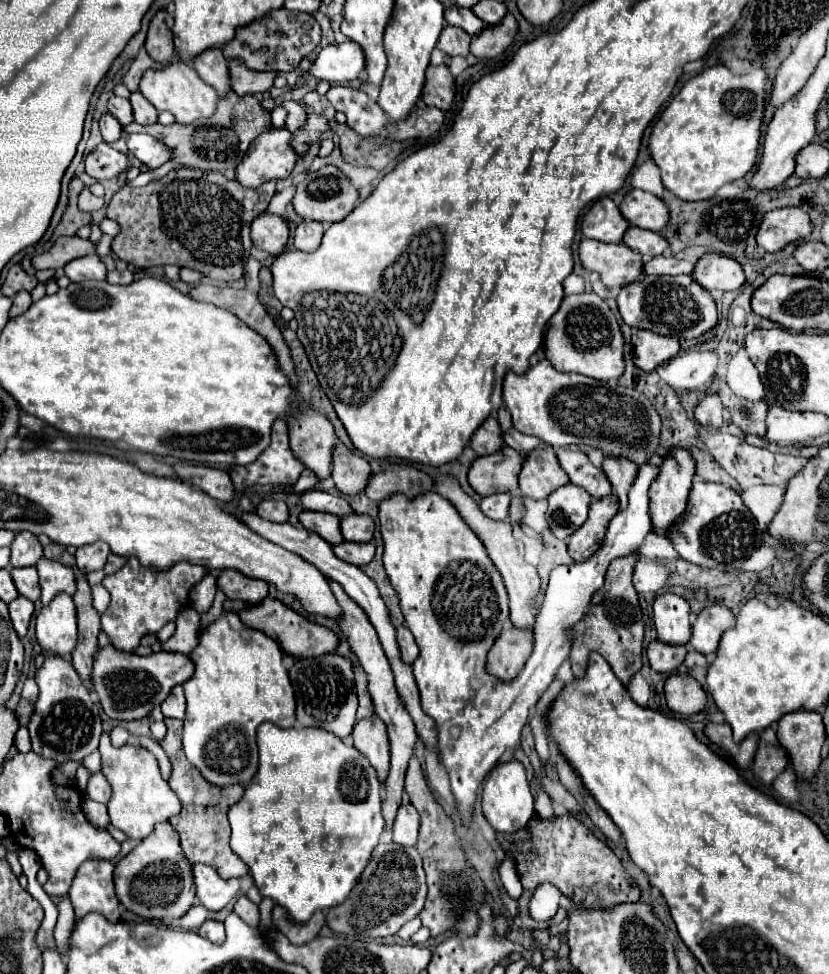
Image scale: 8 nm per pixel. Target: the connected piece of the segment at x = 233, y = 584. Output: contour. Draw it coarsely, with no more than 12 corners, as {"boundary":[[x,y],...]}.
{"boundary":[[222,570],[220,590],[232,600],[258,604],[268,596],[268,584]]}

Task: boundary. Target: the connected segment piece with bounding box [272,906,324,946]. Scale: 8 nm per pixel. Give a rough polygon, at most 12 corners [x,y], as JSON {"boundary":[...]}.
{"boundary":[[274,906],[272,924],[296,946],[314,940],[324,926],[316,912],[304,924]]}

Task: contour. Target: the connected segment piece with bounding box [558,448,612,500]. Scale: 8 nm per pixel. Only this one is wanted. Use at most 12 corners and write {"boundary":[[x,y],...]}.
{"boundary":[[558,450],[570,482],[594,500],[612,494],[612,484],[582,450]]}

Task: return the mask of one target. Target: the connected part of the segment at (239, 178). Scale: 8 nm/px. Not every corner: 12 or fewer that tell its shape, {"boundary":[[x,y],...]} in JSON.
{"boundary":[[288,130],[264,132],[236,168],[258,188],[286,178],[296,162]]}

